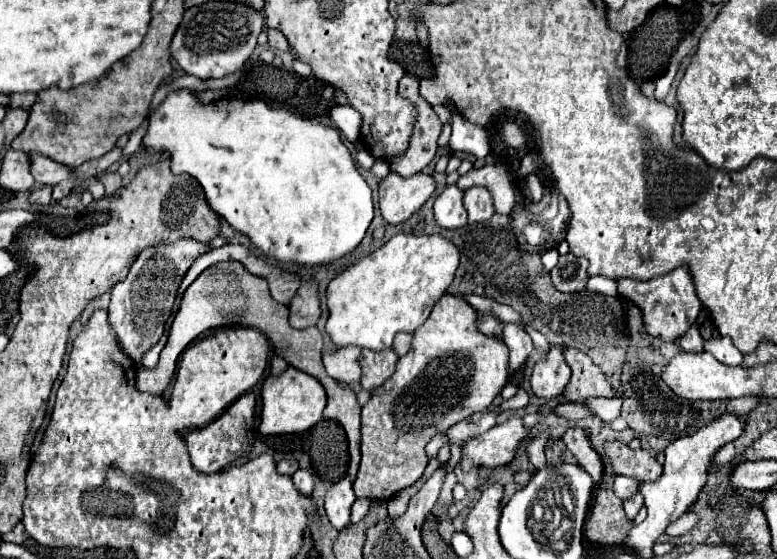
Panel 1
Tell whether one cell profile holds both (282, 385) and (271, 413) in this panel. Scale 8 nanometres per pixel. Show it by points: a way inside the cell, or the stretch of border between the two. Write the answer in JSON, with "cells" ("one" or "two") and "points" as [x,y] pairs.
{"cells":"one","points":[[270,401]]}

